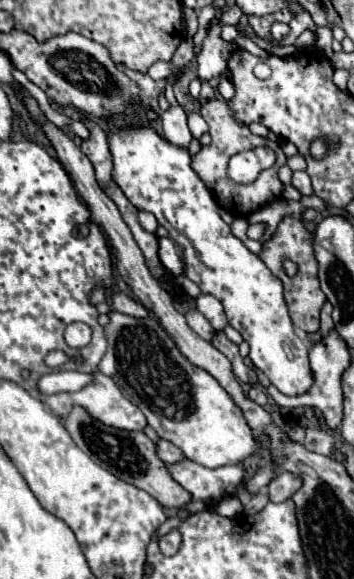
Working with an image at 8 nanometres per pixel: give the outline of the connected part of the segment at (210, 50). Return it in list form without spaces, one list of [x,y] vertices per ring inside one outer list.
[[[213,20],[209,24],[207,38],[205,38],[203,48],[201,48],[201,54],[197,58],[197,62],[199,62],[197,78],[199,80],[219,78],[227,70],[227,60],[229,60],[229,54],[233,52],[233,44],[223,42],[219,38],[219,32],[221,32],[221,28],[217,26],[217,20]]]

